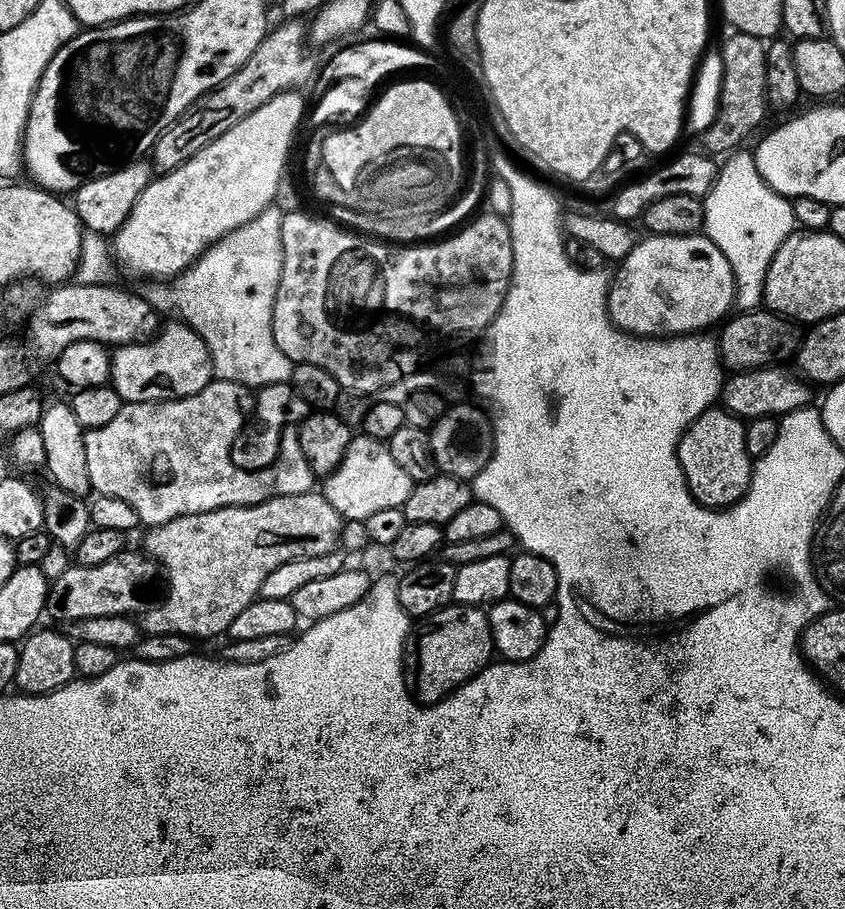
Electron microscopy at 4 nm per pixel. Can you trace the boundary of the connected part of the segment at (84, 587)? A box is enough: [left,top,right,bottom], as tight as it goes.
[46,550,161,622]

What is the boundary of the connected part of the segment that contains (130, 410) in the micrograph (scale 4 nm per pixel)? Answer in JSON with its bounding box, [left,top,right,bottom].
[85,378,314,526]

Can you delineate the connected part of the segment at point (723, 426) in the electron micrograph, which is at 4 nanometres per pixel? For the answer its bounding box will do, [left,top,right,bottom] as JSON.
[676,406,753,508]

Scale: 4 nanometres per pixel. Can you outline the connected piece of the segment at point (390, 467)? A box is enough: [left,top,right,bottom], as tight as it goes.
[322,434,413,521]

